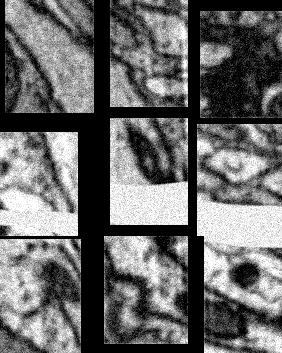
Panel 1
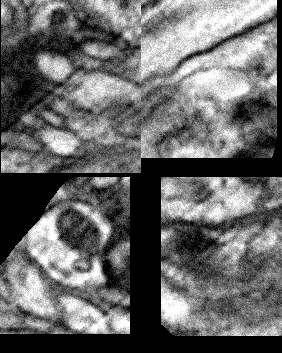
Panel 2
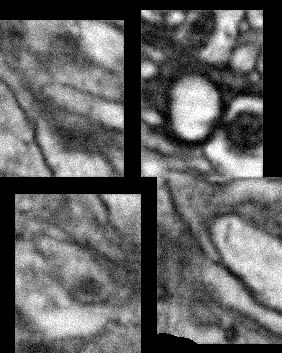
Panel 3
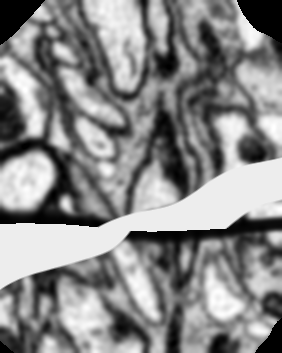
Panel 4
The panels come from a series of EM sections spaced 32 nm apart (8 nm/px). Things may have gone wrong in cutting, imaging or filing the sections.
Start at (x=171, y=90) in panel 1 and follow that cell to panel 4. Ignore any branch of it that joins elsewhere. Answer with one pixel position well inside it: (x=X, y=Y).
(x=140, y=284)

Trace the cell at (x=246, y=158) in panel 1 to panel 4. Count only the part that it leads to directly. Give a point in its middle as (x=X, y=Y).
(x=97, y=141)

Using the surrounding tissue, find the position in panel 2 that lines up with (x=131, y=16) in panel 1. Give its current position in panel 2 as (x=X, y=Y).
(x=130, y=99)

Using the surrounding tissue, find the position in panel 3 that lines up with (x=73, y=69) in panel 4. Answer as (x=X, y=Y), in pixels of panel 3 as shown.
(x=268, y=199)

